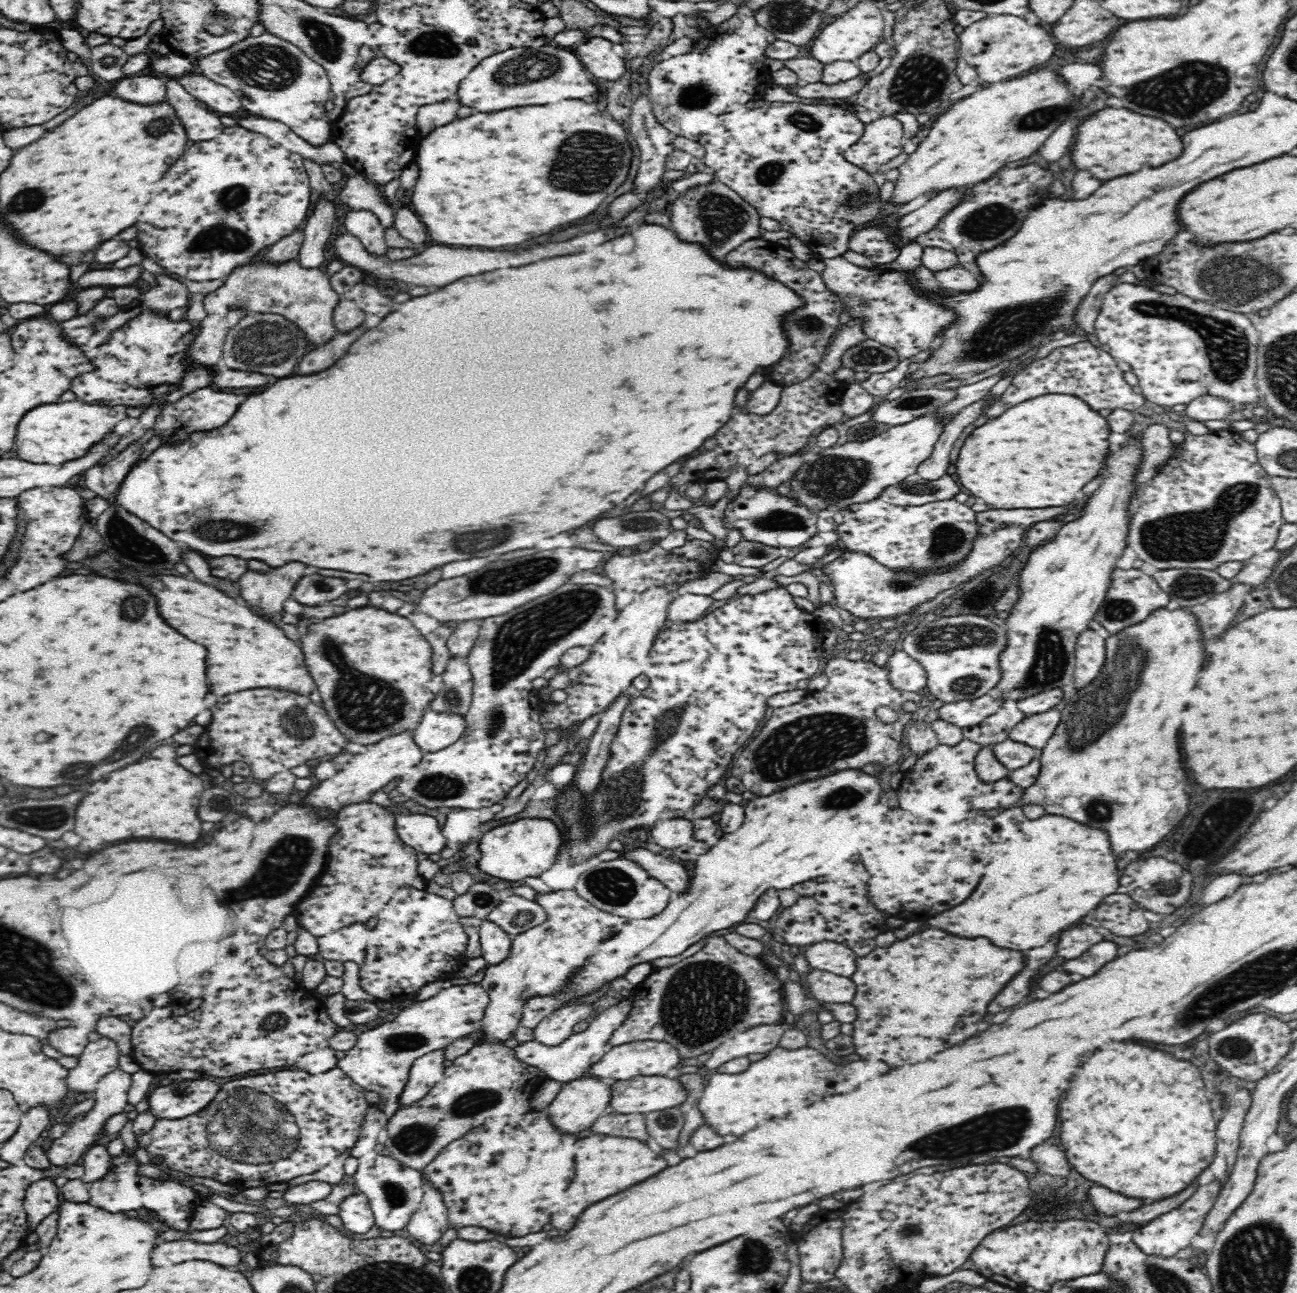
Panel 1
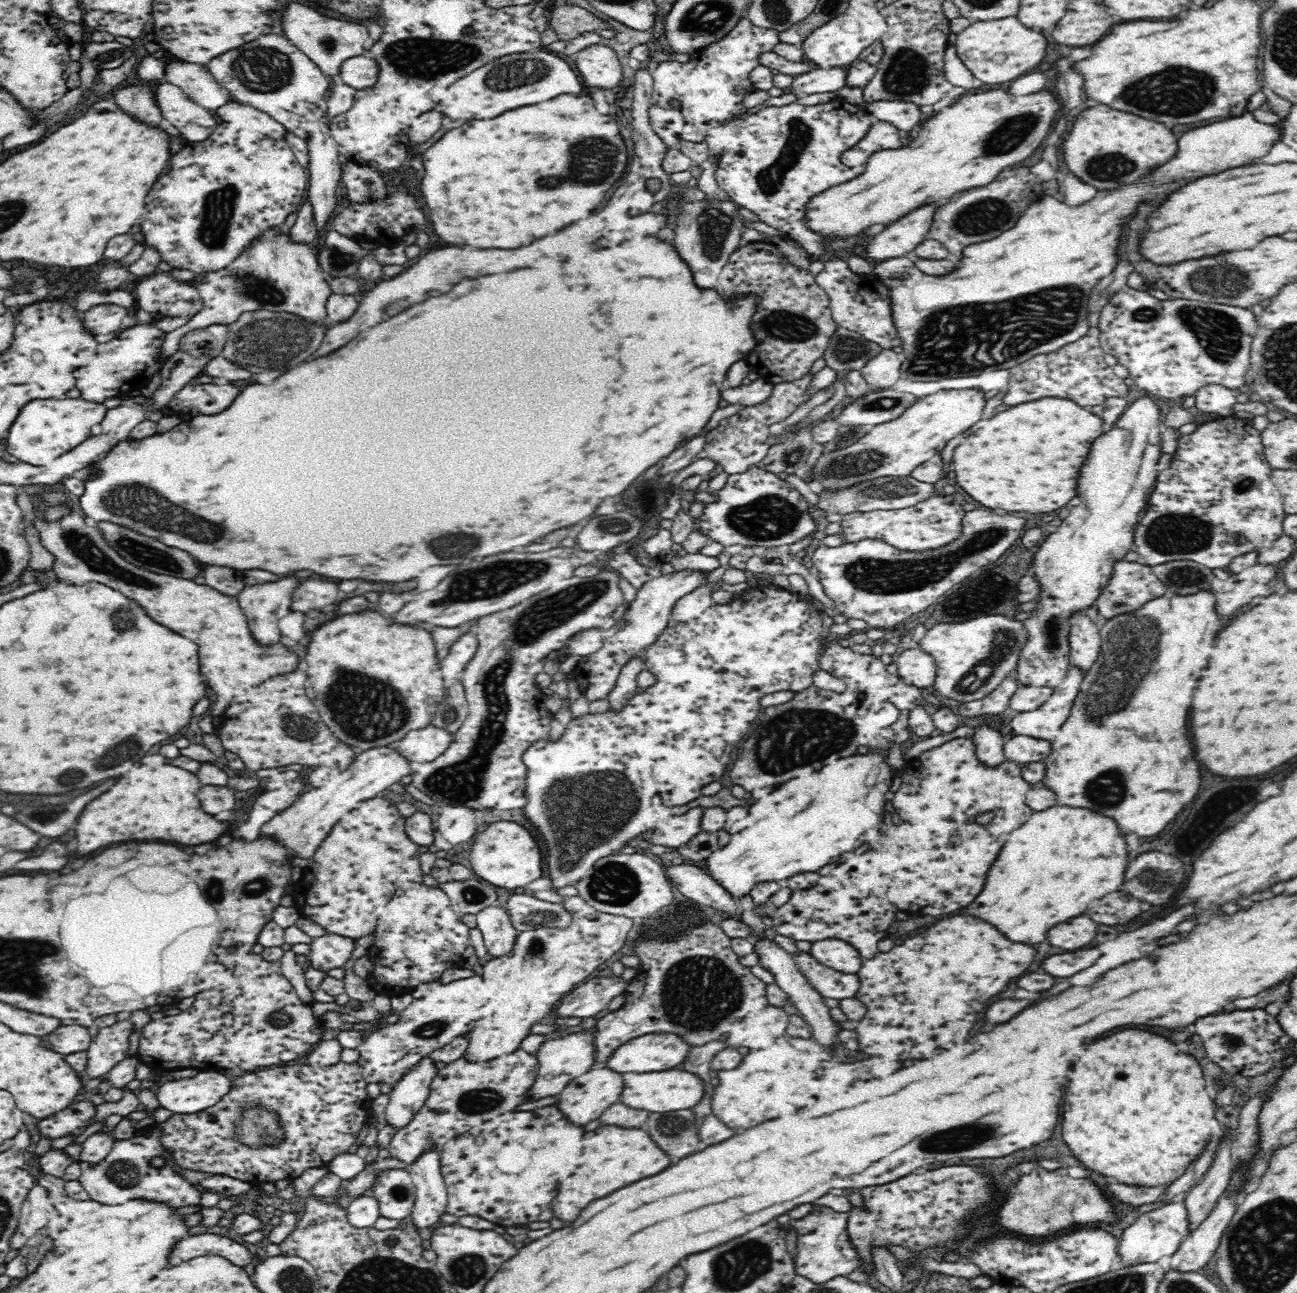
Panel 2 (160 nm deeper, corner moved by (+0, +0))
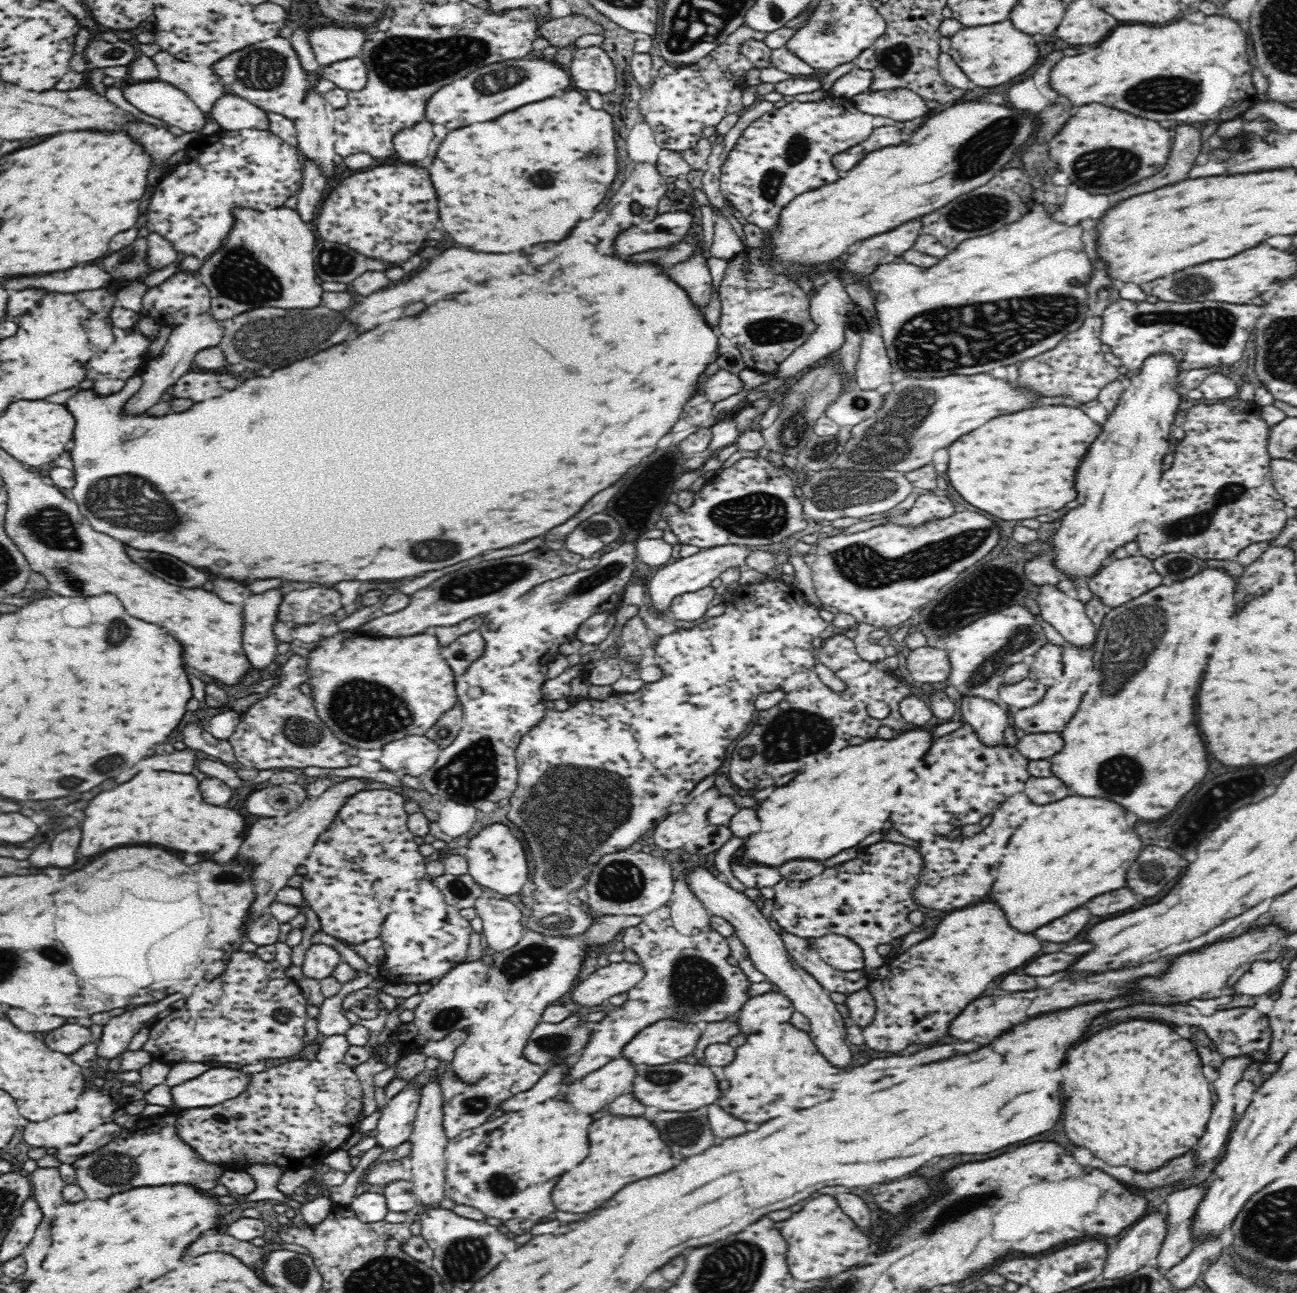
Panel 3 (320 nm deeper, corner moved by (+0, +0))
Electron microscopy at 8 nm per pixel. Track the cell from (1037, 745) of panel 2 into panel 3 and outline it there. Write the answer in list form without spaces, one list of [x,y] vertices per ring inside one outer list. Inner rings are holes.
[[[1060,732],[1026,734],[1019,740],[1017,750],[1030,761],[1049,759],[1064,750],[1064,744]]]

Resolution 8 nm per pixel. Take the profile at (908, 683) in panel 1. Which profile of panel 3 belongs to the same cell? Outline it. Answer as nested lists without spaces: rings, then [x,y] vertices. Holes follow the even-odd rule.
[[[924,646],[911,650],[906,668],[915,683],[931,684],[945,682],[952,674],[948,651]]]

